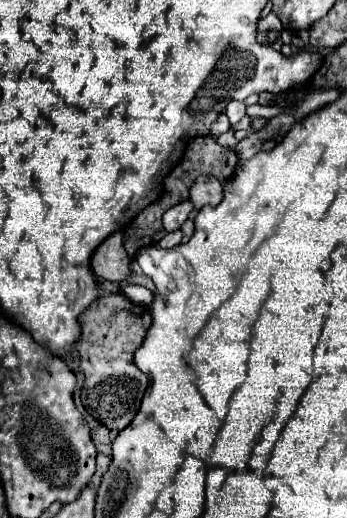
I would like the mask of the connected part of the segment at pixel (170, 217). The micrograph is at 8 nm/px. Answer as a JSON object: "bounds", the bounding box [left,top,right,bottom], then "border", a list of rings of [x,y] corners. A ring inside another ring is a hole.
{"bounds":[162,201,192,231],"border":[[[182,201],[174,207],[170,207],[164,217],[162,217],[162,225],[166,231],[176,231],[180,229],[180,225],[188,219],[188,213],[192,211],[192,203],[190,201]]]}

